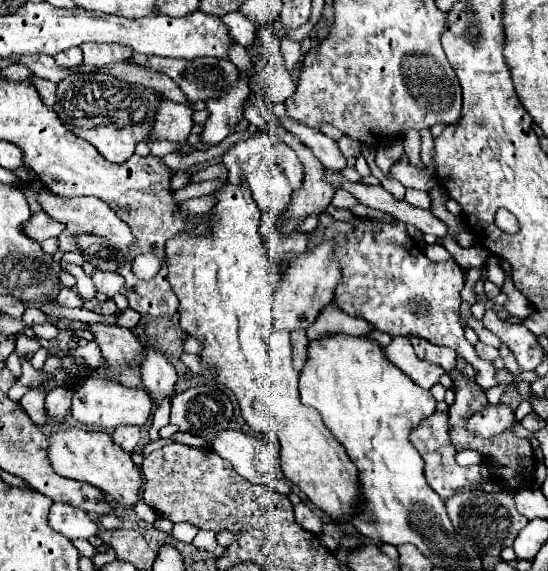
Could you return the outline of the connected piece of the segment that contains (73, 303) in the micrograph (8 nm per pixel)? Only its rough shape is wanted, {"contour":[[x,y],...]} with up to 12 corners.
{"contour":[[62,288],[56,302],[82,308],[84,300],[72,288]]}

